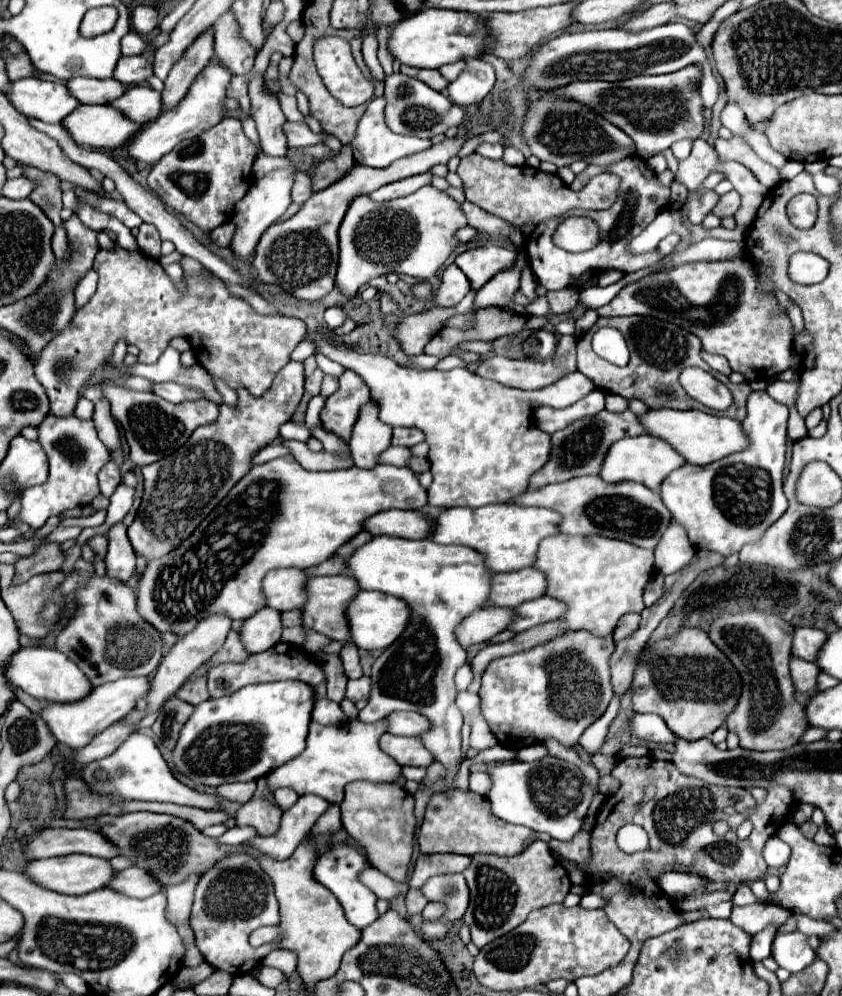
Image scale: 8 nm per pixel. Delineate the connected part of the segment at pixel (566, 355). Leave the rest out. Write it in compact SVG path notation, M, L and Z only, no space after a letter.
M562 336L558 342L558 348L556 348L556 354L548 360L534 362L534 360L510 360L504 356L492 356L492 358L478 362L474 368L474 374L488 378L488 380L494 380L494 382L500 382L502 386L508 386L508 388L536 390L536 388L544 388L544 386L548 386L548 384L552 384L552 382L556 382L556 380L560 380L566 374L572 374L576 370L578 370L576 368L576 338L574 336Z

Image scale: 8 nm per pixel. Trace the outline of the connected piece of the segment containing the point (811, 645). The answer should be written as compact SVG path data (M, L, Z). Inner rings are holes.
M794 628L792 632L792 656L800 656L802 660L812 662L816 652L826 640L826 632L816 628Z

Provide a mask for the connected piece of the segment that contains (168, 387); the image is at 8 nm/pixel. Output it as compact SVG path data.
M162 382L162 384L154 384L154 392L162 394L164 400L168 402L186 402L186 400L200 400L200 392L196 392L194 388L180 388L180 384L172 384L172 382Z

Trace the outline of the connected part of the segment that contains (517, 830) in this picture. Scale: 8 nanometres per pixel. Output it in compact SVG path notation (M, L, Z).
M454 790L448 794L434 794L428 802L424 822L418 832L418 848L422 854L434 852L454 852L454 854L500 854L500 856L516 856L526 850L528 840L532 838L532 830L524 826L508 824L490 814L488 802L484 796L472 790Z

